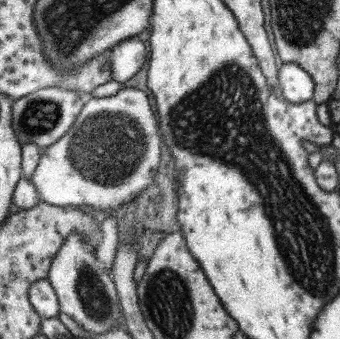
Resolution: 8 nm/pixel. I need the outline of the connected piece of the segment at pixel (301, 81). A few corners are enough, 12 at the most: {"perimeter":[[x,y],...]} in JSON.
{"perimeter":[[293,62],[277,68],[281,98],[299,104],[312,98],[313,81]]}

